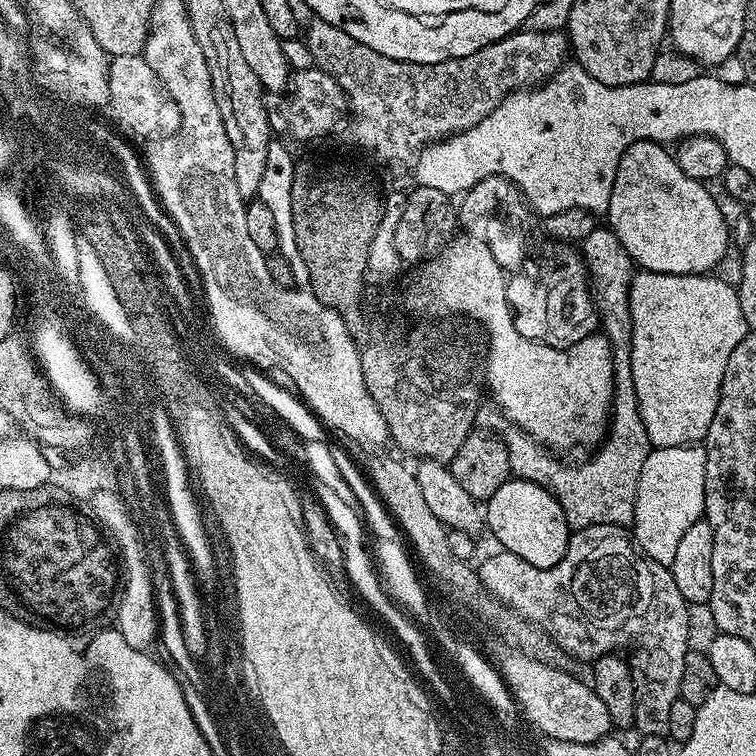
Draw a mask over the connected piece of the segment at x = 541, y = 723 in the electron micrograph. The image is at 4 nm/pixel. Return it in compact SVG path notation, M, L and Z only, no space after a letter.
M512 646L509 652L504 652L498 661L498 671L503 676L504 684L511 692L512 698L522 709L523 719L529 720L538 731L548 740L561 740L562 742L598 742L613 731L614 725L602 698L598 698L591 683L579 680L568 672L563 672L563 667L547 663L529 656L527 652Z

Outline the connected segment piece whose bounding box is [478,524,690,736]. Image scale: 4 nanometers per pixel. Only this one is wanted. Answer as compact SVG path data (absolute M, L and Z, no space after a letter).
M595 524L589 528L577 528L569 535L568 549L562 558L562 562L558 562L558 566L550 566L549 568L539 568L538 566L530 566L530 562L526 562L522 558L518 558L518 554L510 554L503 550L496 550L493 556L485 558L481 564L478 564L478 575L482 586L487 592L496 597L501 604L511 608L513 612L517 612L525 620L539 626L543 631L552 637L552 641L559 646L569 657L577 656L580 660L591 662L597 660L599 656L611 653L613 650L620 650L623 644L628 644L632 640L632 636L636 636L640 632L640 628L656 628L660 627L664 631L664 636L668 640L676 640L676 648L636 648L630 655L630 663L632 666L632 681L636 687L636 722L634 725L637 733L646 736L668 736L670 730L668 727L672 724L672 711L675 710L676 704L680 700L680 683L682 682L682 670L686 662L686 654L690 650L688 644L688 611L690 605L687 600L682 598L682 594L678 591L678 586L674 586L674 578L672 577L671 567L663 564L654 564L649 562L634 547L633 541L630 539L629 533L623 527L614 524Z

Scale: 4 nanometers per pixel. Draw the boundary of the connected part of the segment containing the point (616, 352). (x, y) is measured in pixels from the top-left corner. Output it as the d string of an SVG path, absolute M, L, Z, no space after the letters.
M597 226L582 242L584 263L588 265L588 274L592 285L592 294L596 301L599 323L603 335L612 343L612 359L617 365L626 366L630 362L630 342L632 341L632 319L628 309L628 287L632 285L634 263L628 256L611 228Z

